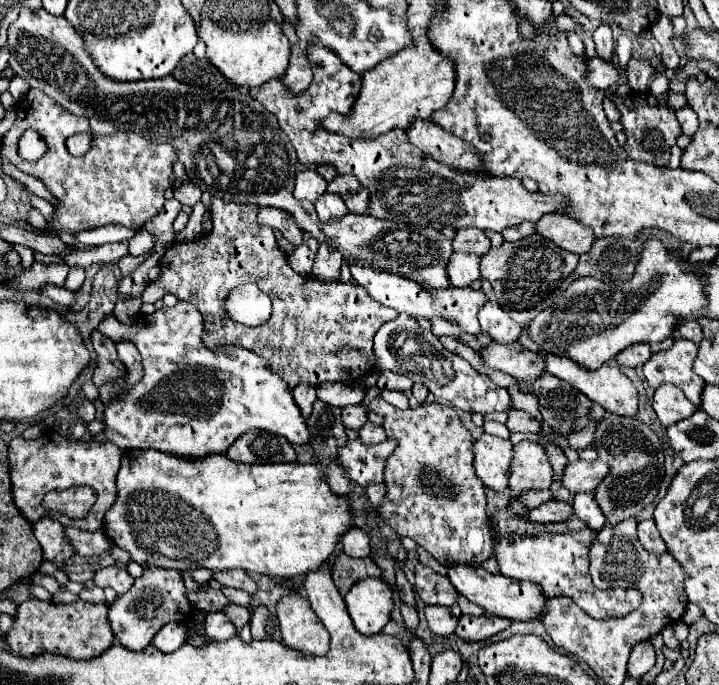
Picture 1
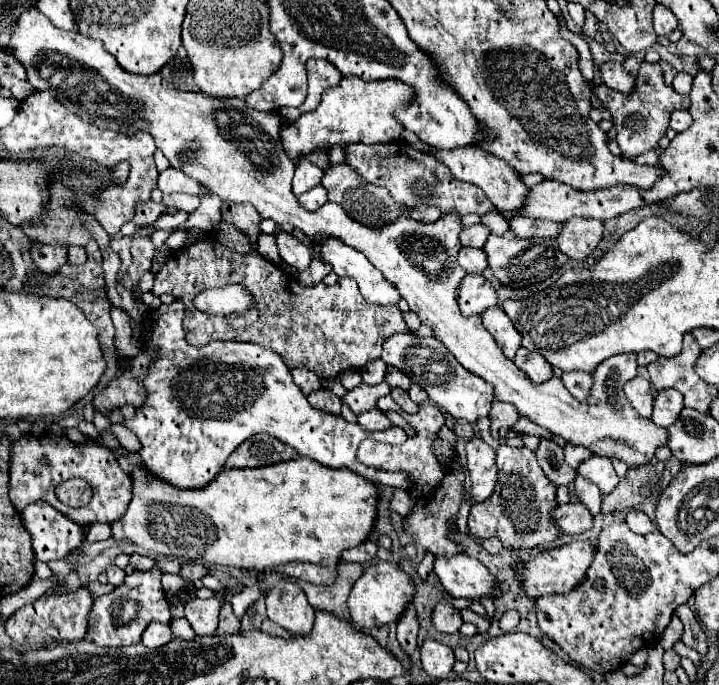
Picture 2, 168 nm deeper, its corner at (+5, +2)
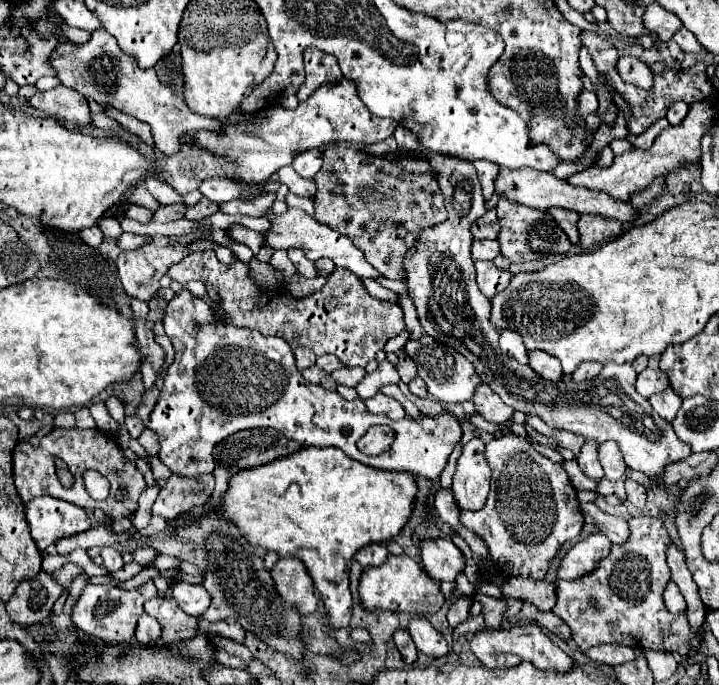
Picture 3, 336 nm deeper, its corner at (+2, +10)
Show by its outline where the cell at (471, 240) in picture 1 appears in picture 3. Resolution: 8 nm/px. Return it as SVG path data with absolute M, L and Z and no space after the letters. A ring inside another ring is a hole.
M495 210L485 212L477 222L473 222L471 234L473 234L473 238L477 238L477 240L483 240L483 238L495 240L497 234L499 234L499 224L497 224L497 214L495 214Z

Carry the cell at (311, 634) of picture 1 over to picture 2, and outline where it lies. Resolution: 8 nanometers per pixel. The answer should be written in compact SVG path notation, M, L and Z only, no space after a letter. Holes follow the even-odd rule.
M282 580L266 594L268 618L278 626L290 630L294 636L310 634L314 626L314 608L308 604L306 594L294 582Z

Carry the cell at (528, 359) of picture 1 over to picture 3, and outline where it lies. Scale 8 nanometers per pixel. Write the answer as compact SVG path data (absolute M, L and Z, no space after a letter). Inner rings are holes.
M531 350L529 352L529 366L545 380L559 380L563 374L557 358L553 358L551 354L545 354L543 350Z

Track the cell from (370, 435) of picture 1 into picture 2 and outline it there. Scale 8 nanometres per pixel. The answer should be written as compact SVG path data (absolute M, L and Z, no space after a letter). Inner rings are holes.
M372 408L368 412L362 412L358 416L358 424L362 426L362 430L368 430L368 432L386 430L386 428L392 426L392 422L386 418L386 414L380 408Z

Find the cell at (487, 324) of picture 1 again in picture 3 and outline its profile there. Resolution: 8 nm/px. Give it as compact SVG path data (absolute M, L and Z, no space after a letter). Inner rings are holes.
M503 328L501 330L501 338L499 338L499 348L503 354L515 358L517 362L521 364L527 364L527 350L525 350L525 344L521 340L521 336L515 332L515 330L509 330L509 328Z

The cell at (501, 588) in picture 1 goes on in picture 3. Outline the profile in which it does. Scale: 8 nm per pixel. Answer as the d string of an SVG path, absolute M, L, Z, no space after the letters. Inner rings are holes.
M449 538L423 540L421 560L425 572L439 582L455 582L465 570L465 556Z

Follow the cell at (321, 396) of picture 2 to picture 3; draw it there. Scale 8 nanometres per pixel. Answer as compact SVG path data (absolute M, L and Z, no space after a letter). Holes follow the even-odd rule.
M311 366L309 370L303 370L301 374L303 374L303 378L305 378L307 382L311 382L311 384L325 386L325 390L337 390L337 384L333 382L333 378L331 378L325 370L321 370L321 368L317 368L317 366Z

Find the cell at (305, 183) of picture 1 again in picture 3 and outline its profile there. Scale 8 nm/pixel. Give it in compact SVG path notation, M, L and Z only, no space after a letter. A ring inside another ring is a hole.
M313 148L313 150L305 150L301 152L295 160L293 160L293 170L301 176L301 178L313 178L323 164L323 154Z

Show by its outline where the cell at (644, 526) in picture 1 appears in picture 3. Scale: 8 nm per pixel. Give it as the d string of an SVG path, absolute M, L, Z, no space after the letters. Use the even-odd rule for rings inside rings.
M625 480L625 488L627 488L627 500L635 508L643 508L645 506L645 486L641 486L633 480Z

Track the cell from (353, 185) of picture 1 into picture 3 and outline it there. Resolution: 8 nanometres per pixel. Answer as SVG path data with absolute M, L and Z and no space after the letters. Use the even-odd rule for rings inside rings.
M329 146L323 152L323 168L315 174L315 182L315 218L349 236L365 258L369 258L371 266L385 278L403 280L401 262L405 250L413 246L421 228L447 218L439 184L433 182L433 178L413 178L391 160L367 156L359 148Z

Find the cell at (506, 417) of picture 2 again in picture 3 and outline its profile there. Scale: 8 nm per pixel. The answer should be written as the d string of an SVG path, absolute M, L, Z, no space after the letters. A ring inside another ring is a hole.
M485 384L477 386L477 394L473 396L473 402L475 402L477 412L487 422L493 422L493 424L505 424L507 420L511 420L511 416L515 412L501 398L497 398L497 394L493 394L493 390L489 390L489 386L485 386Z

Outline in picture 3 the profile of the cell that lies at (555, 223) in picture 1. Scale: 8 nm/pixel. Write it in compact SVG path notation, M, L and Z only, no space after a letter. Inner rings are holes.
M581 214L579 216L579 246L583 250L591 250L599 246L601 242L619 236L623 230L623 224L619 224L613 218L605 218L601 214Z

